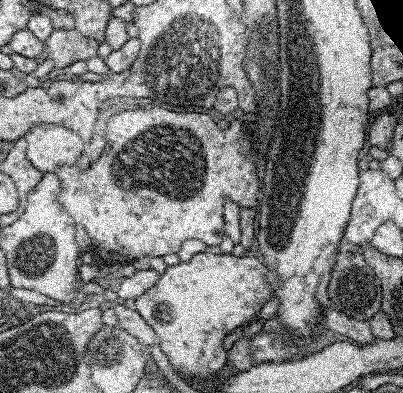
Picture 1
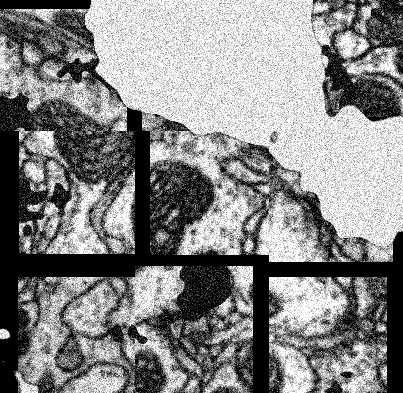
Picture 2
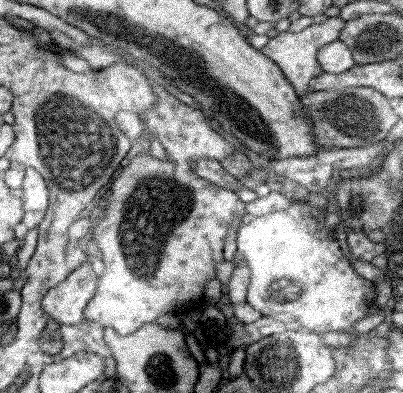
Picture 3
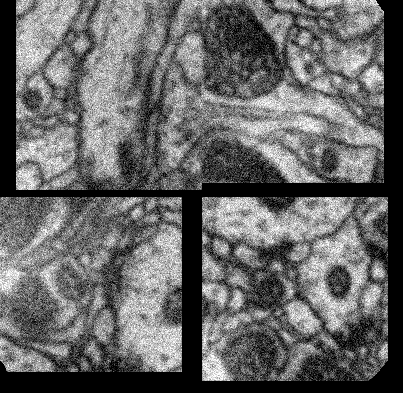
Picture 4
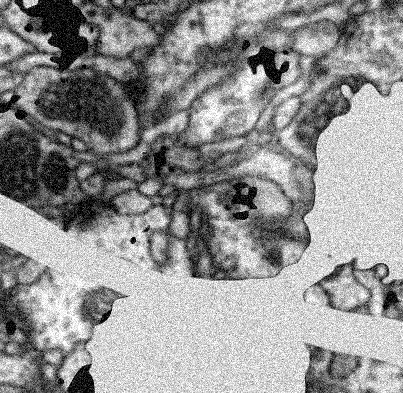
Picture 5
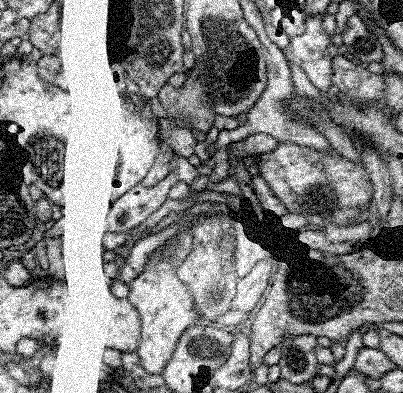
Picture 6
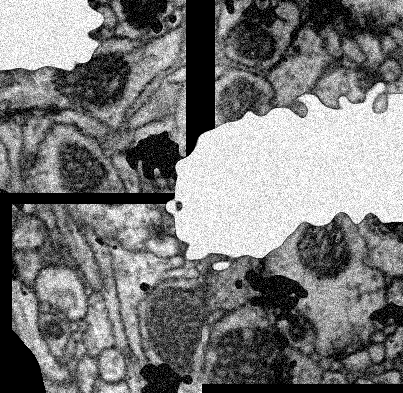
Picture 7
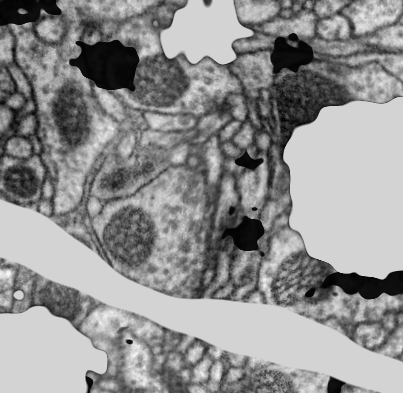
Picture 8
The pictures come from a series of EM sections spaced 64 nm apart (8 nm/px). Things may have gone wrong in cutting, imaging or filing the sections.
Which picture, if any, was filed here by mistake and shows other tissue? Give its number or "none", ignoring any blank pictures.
none

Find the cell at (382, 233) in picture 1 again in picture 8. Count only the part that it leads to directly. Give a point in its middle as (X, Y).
(337, 27)

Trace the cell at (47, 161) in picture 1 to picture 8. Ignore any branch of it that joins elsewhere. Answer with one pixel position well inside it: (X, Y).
(59, 306)

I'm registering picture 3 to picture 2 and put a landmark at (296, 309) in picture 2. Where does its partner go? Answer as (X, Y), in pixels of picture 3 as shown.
(312, 295)

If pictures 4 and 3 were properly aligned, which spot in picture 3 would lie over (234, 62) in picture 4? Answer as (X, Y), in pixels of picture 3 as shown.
(80, 146)

